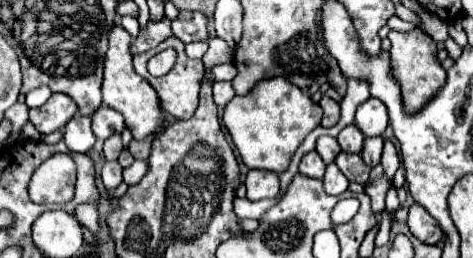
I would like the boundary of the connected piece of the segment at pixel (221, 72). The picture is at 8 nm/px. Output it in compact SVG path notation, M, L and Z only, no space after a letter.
M229 62L229 64L213 68L213 74L215 74L215 80L233 80L237 76L237 68Z

